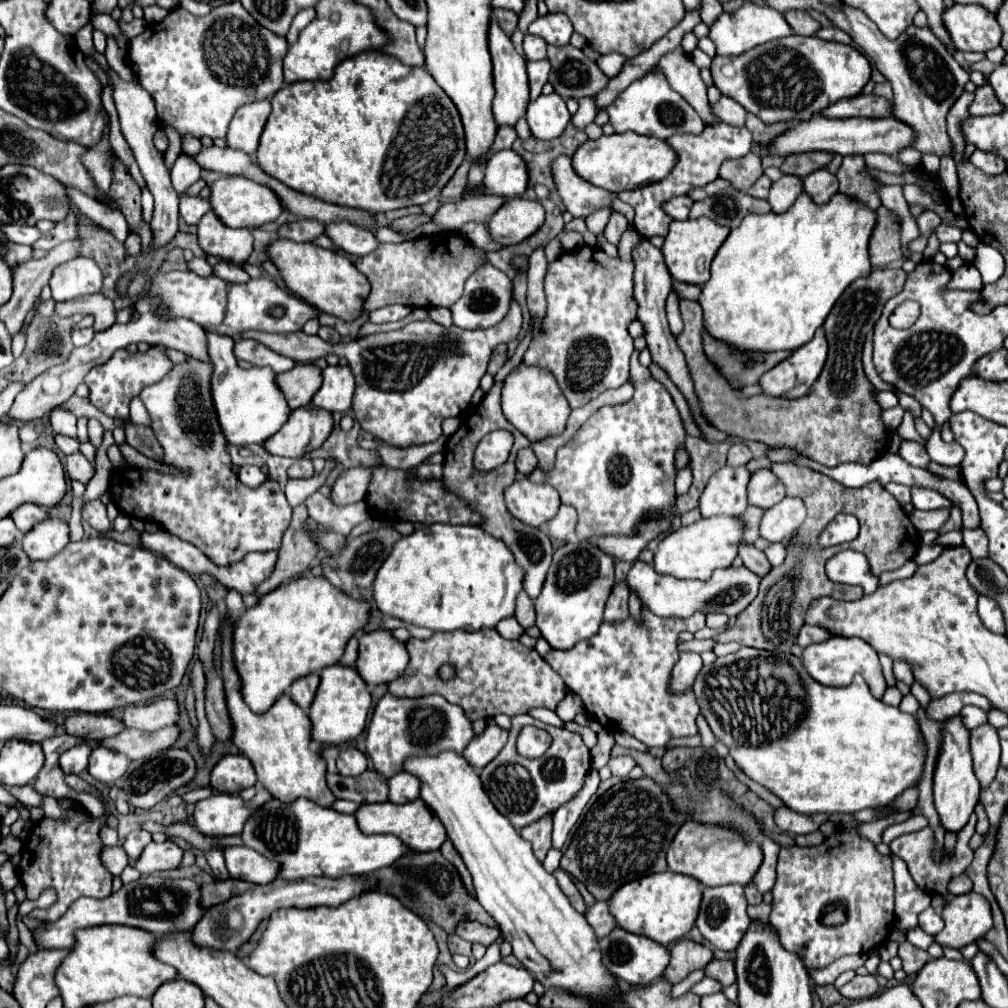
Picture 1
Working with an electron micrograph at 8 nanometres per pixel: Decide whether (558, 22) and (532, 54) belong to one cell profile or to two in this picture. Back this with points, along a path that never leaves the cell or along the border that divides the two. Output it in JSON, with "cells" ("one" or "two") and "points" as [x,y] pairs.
{"cells":"two","points":[[528,34],[537,35],[537,38],[544,39],[544,41],[548,45]]}

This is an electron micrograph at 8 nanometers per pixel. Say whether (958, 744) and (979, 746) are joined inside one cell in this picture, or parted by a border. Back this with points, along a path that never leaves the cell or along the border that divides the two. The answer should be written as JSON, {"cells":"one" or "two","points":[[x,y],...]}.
{"cells":"two","points":[[971,731],[969,736],[969,750],[972,754],[973,774],[976,775],[977,782],[979,782],[981,790]]}

